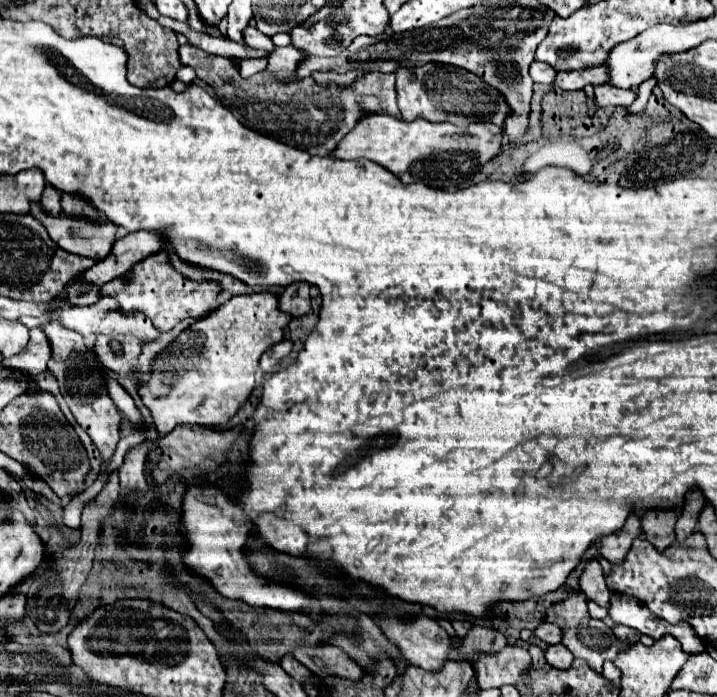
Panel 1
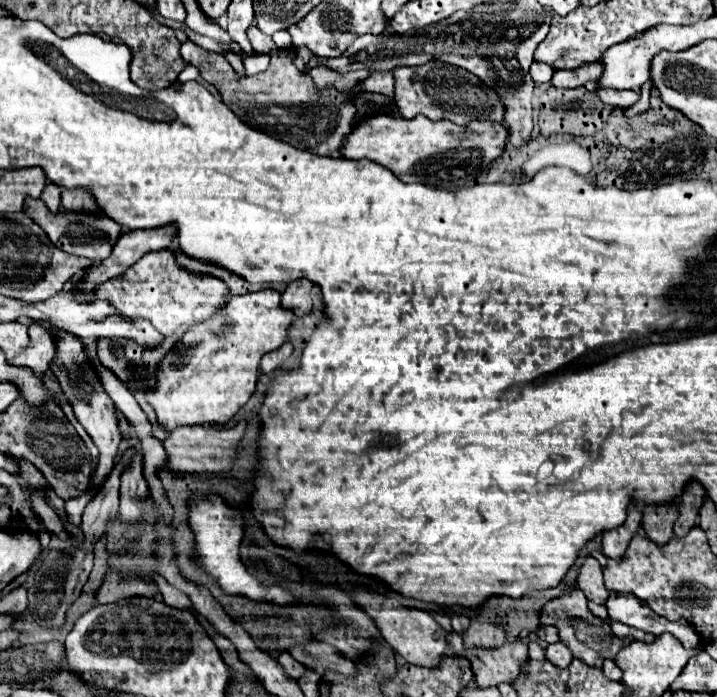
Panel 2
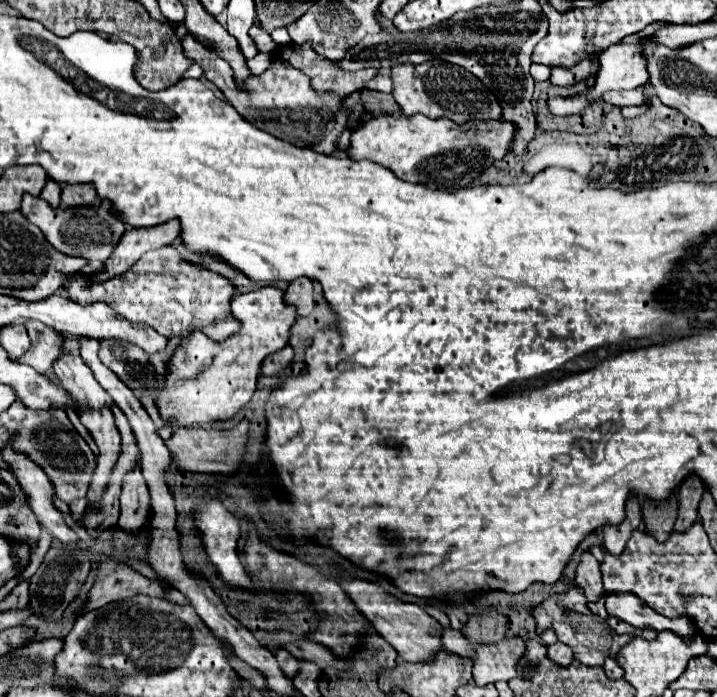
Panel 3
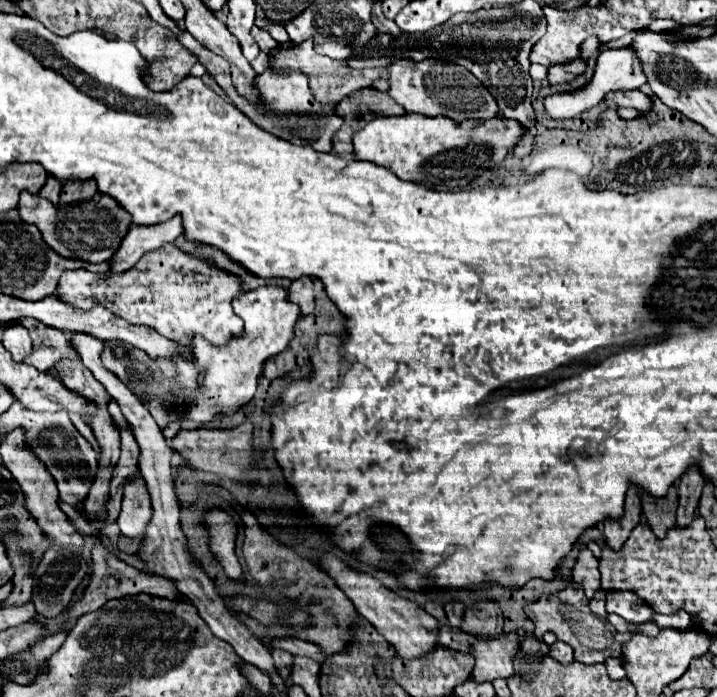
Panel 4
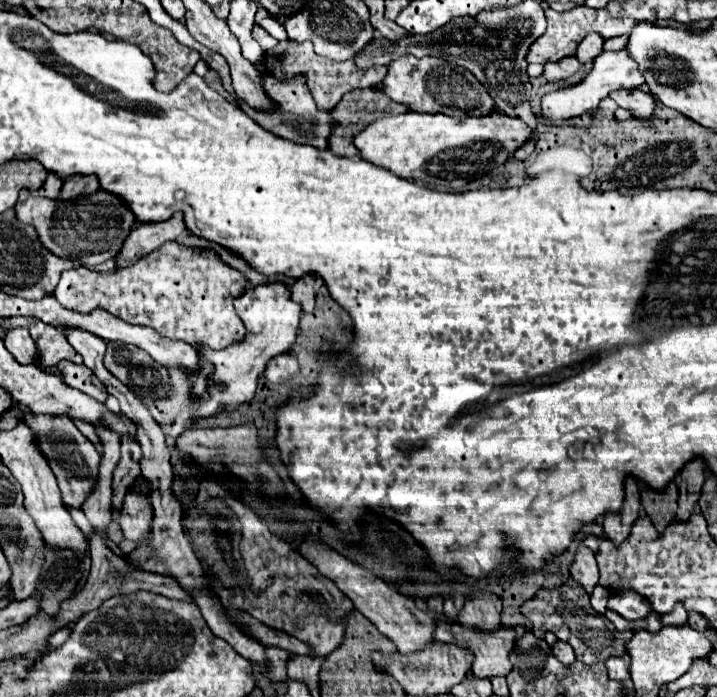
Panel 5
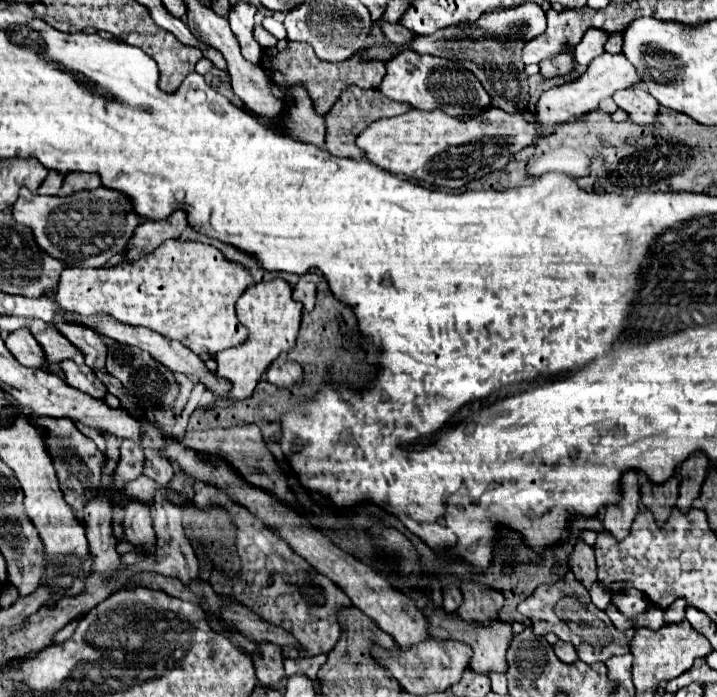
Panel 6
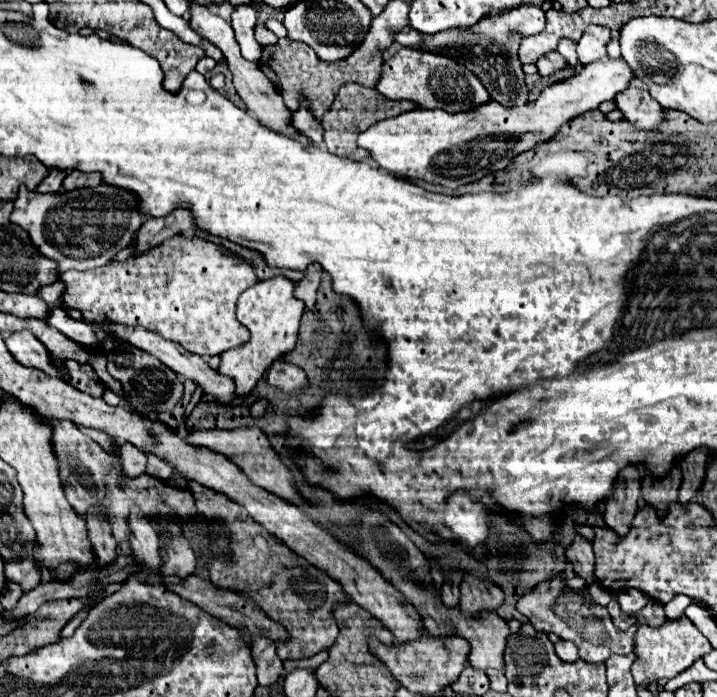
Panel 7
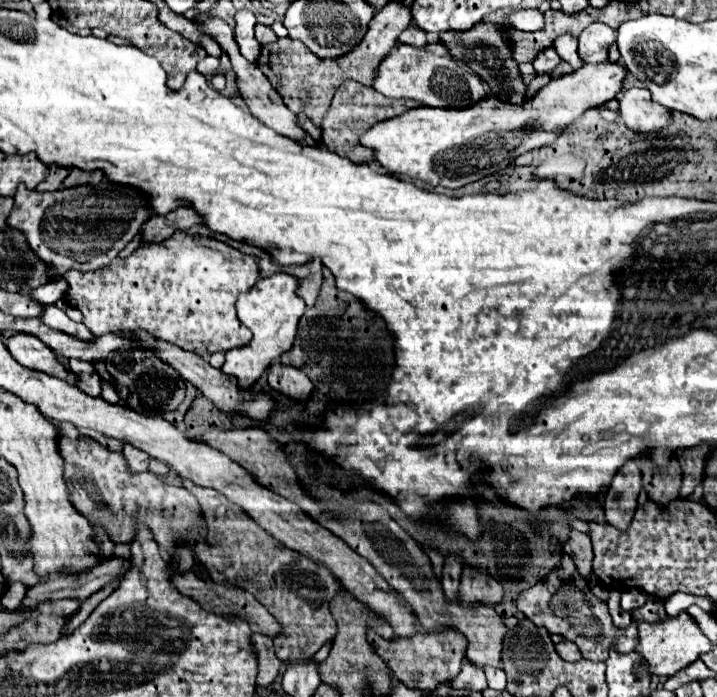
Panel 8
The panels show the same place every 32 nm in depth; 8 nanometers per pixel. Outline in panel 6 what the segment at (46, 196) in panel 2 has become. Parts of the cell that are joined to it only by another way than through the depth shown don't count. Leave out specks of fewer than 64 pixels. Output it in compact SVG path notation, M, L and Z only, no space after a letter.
M50 170L48 176L46 176L46 180L40 184L38 194L56 196L58 190L60 190L60 186L62 186L62 180L64 180L64 174L60 174L60 172L52 172L52 170Z

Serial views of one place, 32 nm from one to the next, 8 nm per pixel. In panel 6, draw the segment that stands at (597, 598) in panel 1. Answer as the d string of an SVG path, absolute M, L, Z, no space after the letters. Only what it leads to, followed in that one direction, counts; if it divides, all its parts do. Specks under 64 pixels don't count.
M586 544L574 546L574 550L570 552L570 568L574 576L582 580L586 588L590 588L596 582L596 562L594 562L592 546Z

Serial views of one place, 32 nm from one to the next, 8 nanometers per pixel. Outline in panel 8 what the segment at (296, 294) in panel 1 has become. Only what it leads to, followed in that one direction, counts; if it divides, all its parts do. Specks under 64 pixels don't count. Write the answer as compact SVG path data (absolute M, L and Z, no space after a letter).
M318 272L318 274L310 274L310 276L306 276L306 278L300 282L298 296L304 298L306 306L312 306L312 304L316 302L316 296L318 296L318 292L320 292L322 280L324 280L324 276L322 276L322 272Z

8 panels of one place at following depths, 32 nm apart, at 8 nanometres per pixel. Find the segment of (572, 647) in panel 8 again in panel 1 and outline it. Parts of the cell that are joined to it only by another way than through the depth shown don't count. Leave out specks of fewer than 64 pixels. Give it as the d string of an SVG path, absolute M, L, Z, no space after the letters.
M552 644L546 650L546 662L552 664L554 668L560 668L560 670L570 668L572 660L574 660L574 656L572 656L572 652L564 644Z

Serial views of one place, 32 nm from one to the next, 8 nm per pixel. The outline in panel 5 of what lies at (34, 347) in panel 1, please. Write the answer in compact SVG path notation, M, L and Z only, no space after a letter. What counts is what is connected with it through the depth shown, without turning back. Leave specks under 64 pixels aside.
M24 320L24 326L30 330L40 354L38 354L38 366L50 368L56 366L60 360L70 360L74 364L80 364L80 354L68 344L64 332L60 328L44 324L40 320Z

